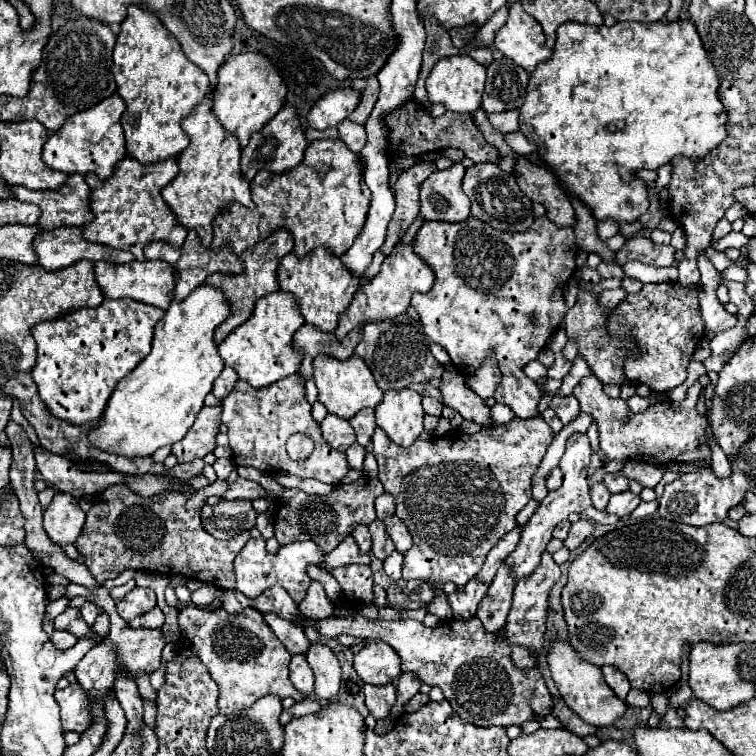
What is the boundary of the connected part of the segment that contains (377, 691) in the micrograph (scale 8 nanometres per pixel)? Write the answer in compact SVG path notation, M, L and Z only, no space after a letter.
M389 682L387 686L365 686L365 704L369 712L381 720L389 714L391 706L395 704L395 686Z

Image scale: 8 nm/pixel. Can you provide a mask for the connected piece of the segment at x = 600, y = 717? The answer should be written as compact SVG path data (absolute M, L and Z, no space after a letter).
M553 640L547 652L547 662L551 670L551 678L555 680L555 686L559 688L561 698L565 704L587 724L591 726L609 726L613 724L619 716L625 714L625 702L615 696L615 692L605 684L603 672L599 666L593 666L585 662L577 650L569 642L559 642Z

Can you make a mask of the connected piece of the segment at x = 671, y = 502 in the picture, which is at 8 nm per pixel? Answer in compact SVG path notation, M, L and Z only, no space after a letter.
M699 468L691 474L683 474L665 486L665 492L659 500L659 514L673 522L683 522L689 526L707 526L713 522L723 522L727 512L741 504L745 492L749 490L749 482L741 472L731 474L729 478L717 478L709 468Z

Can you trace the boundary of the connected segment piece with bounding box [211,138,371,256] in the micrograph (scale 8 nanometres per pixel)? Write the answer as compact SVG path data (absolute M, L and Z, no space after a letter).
M335 138L313 140L307 146L303 162L283 174L273 174L269 170L257 172L251 180L251 196L255 208L249 210L239 202L231 202L215 216L211 248L231 242L233 252L241 254L271 232L287 228L295 238L297 256L307 256L317 244L323 244L335 256L341 256L365 224L371 192L361 176L359 154L353 154L343 140Z

